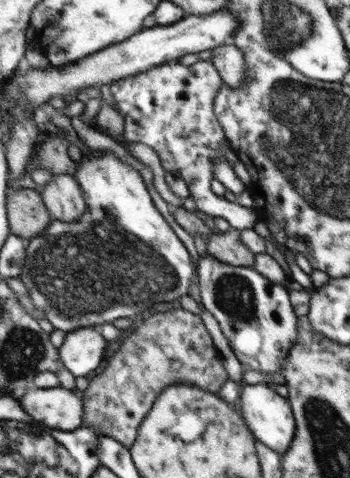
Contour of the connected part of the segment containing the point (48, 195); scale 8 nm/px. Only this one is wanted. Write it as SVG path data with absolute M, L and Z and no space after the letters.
M54 175L46 185L39 188L39 193L52 219L78 221L87 210L85 198L73 175Z

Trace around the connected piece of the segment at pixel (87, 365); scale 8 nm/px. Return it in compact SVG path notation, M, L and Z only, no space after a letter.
M84 326L82 329L65 334L65 340L59 349L59 357L64 367L74 377L88 377L96 370L108 346L98 326Z

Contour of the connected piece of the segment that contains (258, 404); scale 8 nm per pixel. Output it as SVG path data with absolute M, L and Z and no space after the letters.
M264 383L244 384L243 388L240 388L239 398L243 419L253 432L254 437L265 446L268 446L274 453L280 455L286 453L288 447L294 441L296 432L295 418L289 400L276 393L274 386Z

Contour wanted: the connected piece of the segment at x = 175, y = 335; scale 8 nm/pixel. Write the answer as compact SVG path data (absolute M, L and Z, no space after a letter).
M183 308L168 312L156 312L152 318L144 320L138 328L134 328L124 338L120 348L108 358L104 370L98 376L94 376L88 382L88 387L81 392L83 399L82 428L97 426L101 430L101 434L115 439L124 447L130 448L136 441L142 420L150 412L150 406L154 404L156 396L166 386L188 384L188 386L197 386L202 391L218 394L220 387L228 379L229 375L217 356L212 338L206 330L201 316L196 316L196 314L183 310Z

